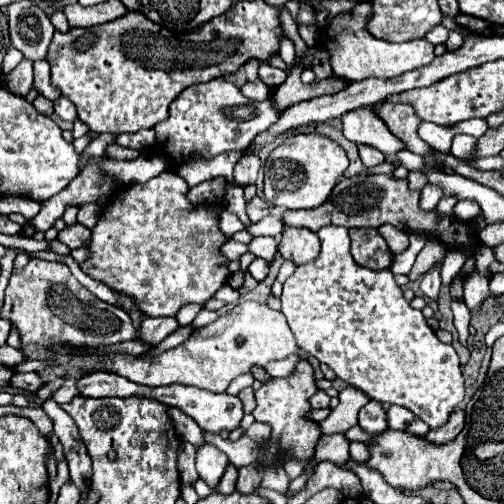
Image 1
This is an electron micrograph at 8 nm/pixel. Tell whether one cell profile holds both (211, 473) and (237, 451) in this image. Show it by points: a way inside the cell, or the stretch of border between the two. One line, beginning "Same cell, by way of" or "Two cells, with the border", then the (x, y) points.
Two cells, with the border (204, 443), (213, 444), (213, 446), (216, 446), (219, 450), (221, 450), (221, 452), (224, 452), (228, 456), (230, 463)

